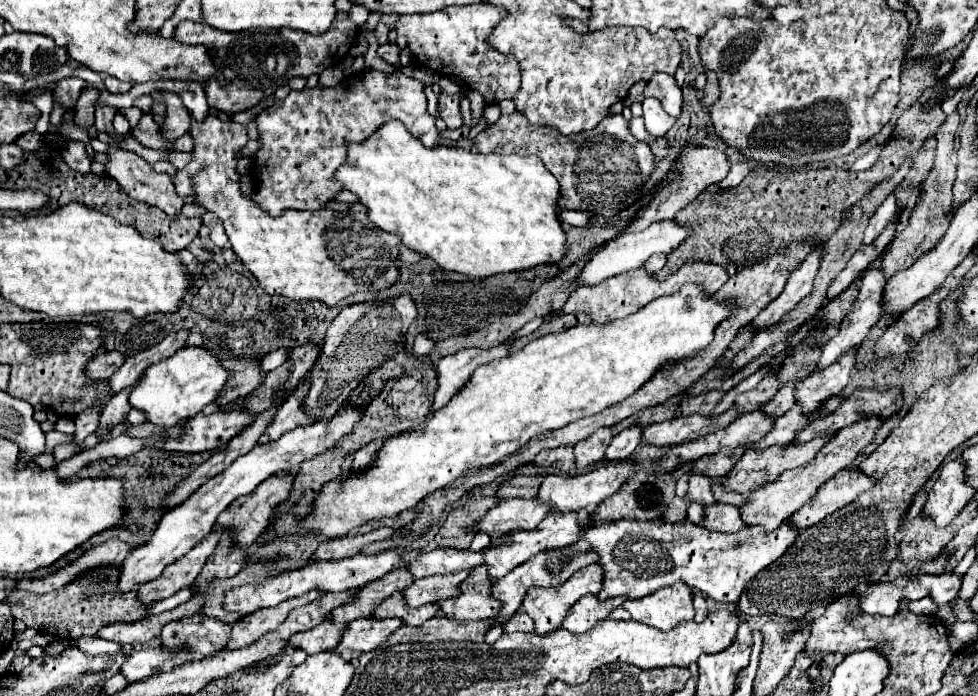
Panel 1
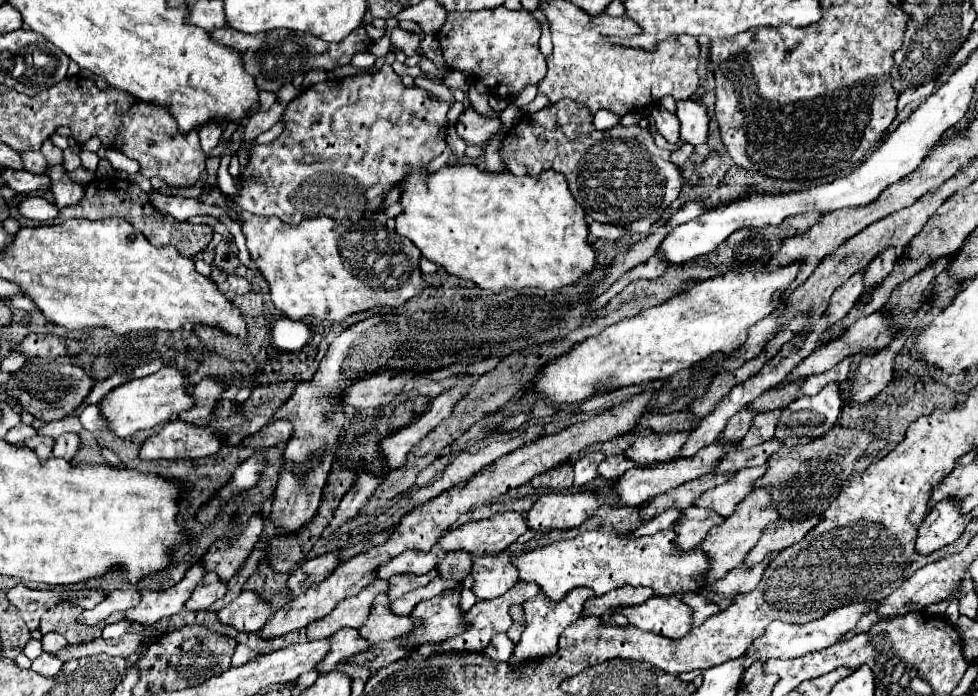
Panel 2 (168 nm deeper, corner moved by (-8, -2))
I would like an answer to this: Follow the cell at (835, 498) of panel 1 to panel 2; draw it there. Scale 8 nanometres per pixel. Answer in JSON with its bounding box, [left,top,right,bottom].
[744,516,820,566]

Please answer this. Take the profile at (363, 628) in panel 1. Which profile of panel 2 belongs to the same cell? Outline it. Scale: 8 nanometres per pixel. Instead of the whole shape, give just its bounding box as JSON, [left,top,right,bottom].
[317,628,370,674]

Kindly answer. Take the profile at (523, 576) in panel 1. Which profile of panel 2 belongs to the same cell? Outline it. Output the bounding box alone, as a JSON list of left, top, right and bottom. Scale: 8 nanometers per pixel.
[436,582,538,652]

